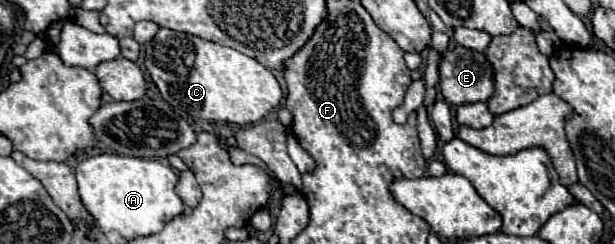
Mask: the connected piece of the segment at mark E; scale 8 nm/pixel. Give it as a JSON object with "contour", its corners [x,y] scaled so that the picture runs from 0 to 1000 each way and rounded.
{"contour":[[[751,201],[725,209],[715,258],[715,381],[735,430],[793,414],[803,381],[800,275],[784,217]]]}

